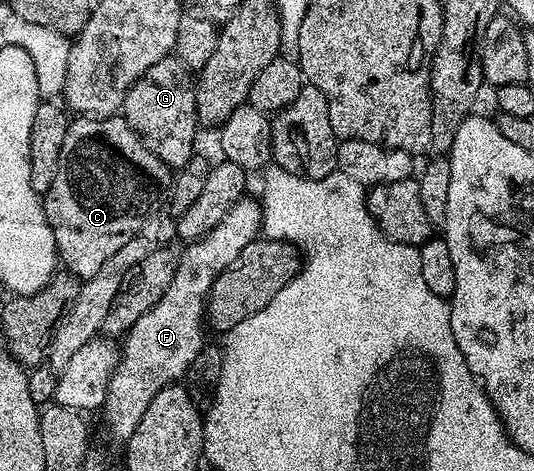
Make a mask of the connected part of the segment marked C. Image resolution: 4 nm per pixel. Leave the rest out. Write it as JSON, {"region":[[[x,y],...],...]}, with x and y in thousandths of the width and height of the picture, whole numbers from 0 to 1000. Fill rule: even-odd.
{"region":[[[227,244],[157,246],[133,253],[127,285],[120,285],[120,318],[112,318],[112,352],[105,361],[105,386],[82,412],[79,442],[86,448],[90,480],[97,480],[101,512],[122,575],[148,594],[170,594],[257,493],[264,493],[279,459],[290,456],[296,431],[322,397],[322,359],[300,344],[285,318],[240,268]]]}

